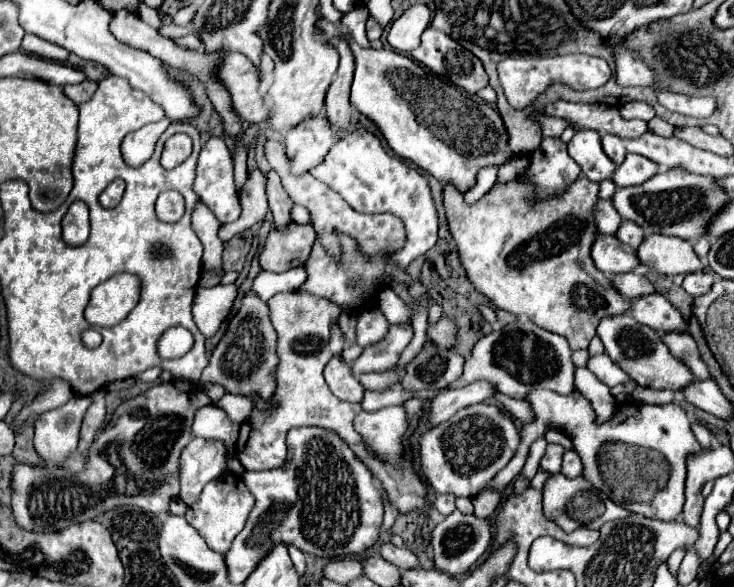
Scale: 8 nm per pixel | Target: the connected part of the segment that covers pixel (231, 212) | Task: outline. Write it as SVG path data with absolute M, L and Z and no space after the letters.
M212 136L202 146L202 152L200 152L196 166L196 180L194 180L193 190L200 196L200 200L216 214L216 218L221 223L234 221L240 216L240 202L238 202L238 194L236 194L236 184L234 184L232 156L230 156L230 150L222 138Z

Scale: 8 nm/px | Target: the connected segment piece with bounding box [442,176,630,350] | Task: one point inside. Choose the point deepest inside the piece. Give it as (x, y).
(527, 255)

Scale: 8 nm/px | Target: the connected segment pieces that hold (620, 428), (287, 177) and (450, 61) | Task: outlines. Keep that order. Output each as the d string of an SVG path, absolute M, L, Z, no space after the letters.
M532 390L524 398L534 418L522 426L520 446L514 458L508 462L504 472L496 476L492 488L506 490L510 482L518 476L526 462L530 446L534 440L544 438L550 428L558 428L570 440L574 450L582 460L582 478L586 478L594 488L604 492L614 504L648 518L674 520L684 506L684 480L686 480L686 456L696 452L700 446L690 430L688 414L678 404L618 404L614 416L608 422L594 422L596 412L578 390L572 394L556 394L552 390Z
M270 138L266 140L264 156L270 162L270 166L278 172L278 176L282 178L284 190L288 192L292 202L304 206L310 212L314 230L318 232L318 236L320 236L322 244L328 248L328 252L332 252L336 258L338 258L340 250L338 250L338 244L336 244L334 230L340 230L344 234L354 236L358 240L360 250L366 252L366 254L376 254L380 250L386 250L388 254L392 254L392 252L396 252L396 248L402 248L402 244L404 244L404 224L400 224L400 220L396 220L396 216L392 216L392 214L374 214L374 216L372 214L360 214L360 212L352 210L340 194L332 192L326 184L322 184L314 176L310 176L310 174L292 176L288 172L288 158L284 156L284 148L276 140L270 140Z
M426 28L424 34L422 34L422 44L410 52L410 56L428 66L432 72L448 78L454 86L458 88L464 88L468 94L476 94L480 88L488 86L488 76L480 64L480 60L476 56L472 56L472 52L468 52L466 48L462 48L456 40L452 40L448 34L444 32L436 32L432 28Z

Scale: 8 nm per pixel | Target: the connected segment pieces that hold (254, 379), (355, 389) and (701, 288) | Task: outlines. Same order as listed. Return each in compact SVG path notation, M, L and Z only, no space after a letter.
M246 292L242 298L240 310L232 316L228 322L228 328L214 348L208 366L202 372L202 380L224 386L226 392L236 396L258 396L268 400L268 396L274 396L276 390L276 378L274 372L278 368L278 354L276 354L276 342L278 334L270 322L270 308L268 304L256 294Z
M334 356L326 368L324 368L324 380L328 384L328 388L332 390L332 394L338 400L346 400L346 402L362 402L362 394L364 388L358 382L356 376L352 376L350 372L350 364L340 362L340 356Z
M692 272L692 274L684 276L682 288L692 296L702 296L710 290L714 280L716 280L716 276L712 272Z

